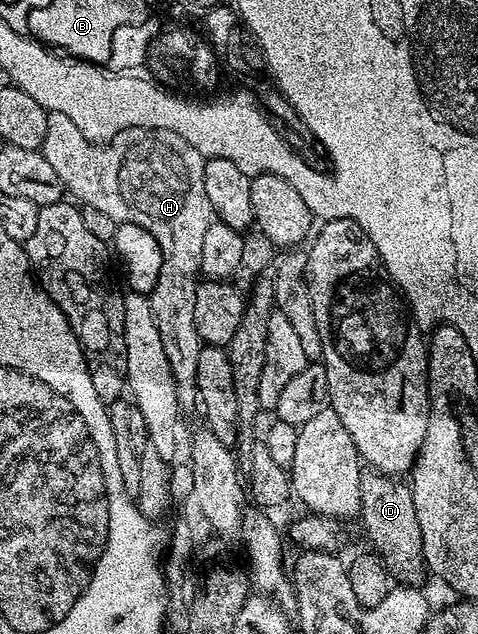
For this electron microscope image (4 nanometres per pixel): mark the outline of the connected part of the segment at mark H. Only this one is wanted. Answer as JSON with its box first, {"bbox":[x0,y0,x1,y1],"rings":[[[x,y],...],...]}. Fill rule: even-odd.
{"bbox":[41,113,213,407],"rings":[[[60,113],[47,115],[47,130],[41,152],[45,159],[49,159],[53,171],[57,171],[57,179],[61,179],[64,190],[76,202],[82,203],[88,209],[105,211],[105,215],[109,215],[109,219],[113,219],[116,223],[137,223],[137,227],[149,231],[149,235],[157,239],[157,247],[161,247],[163,262],[161,275],[149,295],[153,315],[157,319],[157,331],[161,335],[161,347],[165,351],[165,359],[169,359],[169,367],[173,371],[179,404],[183,407],[193,403],[195,405],[198,398],[198,389],[195,386],[197,361],[204,344],[197,335],[193,307],[195,287],[201,280],[199,271],[201,246],[205,240],[205,231],[213,220],[209,195],[205,195],[203,174],[205,159],[193,147],[189,147],[189,143],[185,143],[181,135],[164,129],[133,127],[121,131],[112,141],[96,143],[85,139],[85,135],[81,135],[81,130],[66,115]]]}

